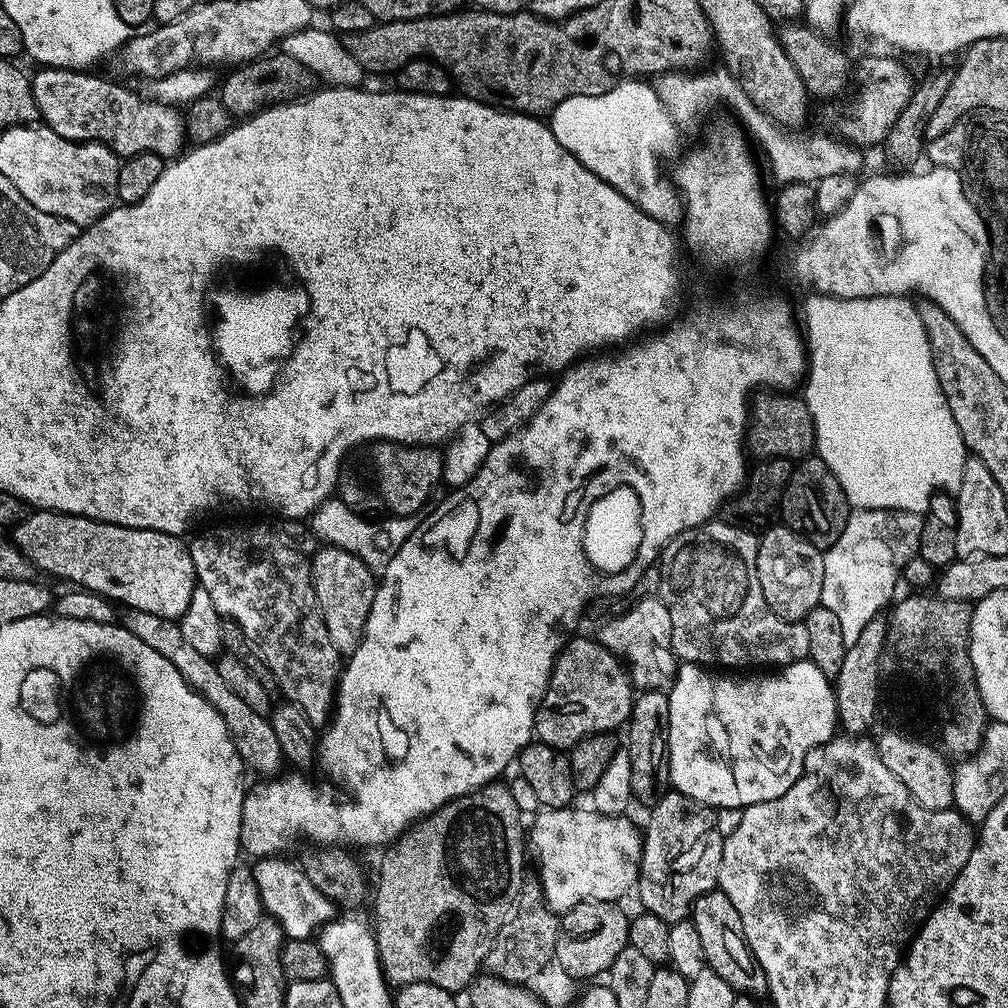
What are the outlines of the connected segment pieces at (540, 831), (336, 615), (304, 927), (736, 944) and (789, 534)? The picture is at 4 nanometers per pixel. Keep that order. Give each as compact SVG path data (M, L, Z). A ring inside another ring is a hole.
M591 807L547 808L540 810L536 821L530 824L526 832L526 844L530 856L536 859L536 868L540 871L538 883L544 892L544 902L551 912L563 914L569 912L587 900L607 900L620 902L628 891L637 887L640 879L640 856L644 852L641 829L635 828L627 815L604 816Z
M323 545L320 548L310 560L316 600L319 602L323 622L326 623L331 645L340 655L349 656L357 648L364 633L378 582L375 573L372 573L356 555L332 545Z
M260 858L251 865L258 894L262 898L265 913L271 919L278 920L284 935L289 940L306 940L313 937L325 924L337 915L337 905L333 904L314 882L303 872L301 865L284 860L288 858Z
M713 890L697 898L690 909L690 919L694 930L698 930L698 938L702 941L702 954L707 967L723 978L737 994L745 996L763 997L768 990L766 974L762 966L744 941L744 934L740 931L738 910L734 910L734 902L726 898L726 894Z
M767 528L763 529L764 536L762 532L756 546L756 569L762 594L774 614L784 620L803 621L810 610L821 607L824 552L792 528Z

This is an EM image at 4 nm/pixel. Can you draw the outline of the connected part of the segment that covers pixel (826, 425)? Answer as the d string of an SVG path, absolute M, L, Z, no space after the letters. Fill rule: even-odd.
M903 295L898 296L862 296L856 298L850 298L849 300L839 300L837 296L823 297L822 303L824 303L824 312L808 312L804 316L804 324L802 323L802 332L806 337L806 352L810 357L810 363L806 368L806 381L808 385L805 386L804 392L802 391L802 399L808 406L808 413L812 416L812 431L816 434L816 442L814 445L815 451L824 459L826 466L834 474L834 478L838 478L838 482L842 486L842 490L846 494L849 505L853 509L857 508L893 508L899 512L919 512L921 514L928 511L928 504L931 502L934 493L937 490L943 490L948 494L955 494L960 491L960 483L962 482L962 470L964 469L964 462L966 459L966 449L964 446L964 439L962 434L958 430L958 426L954 422L954 414L950 414L950 406L946 402L946 398L942 394L940 389L940 383L938 382L938 374L936 373L936 363L932 361L932 347L928 341L928 332L924 329L924 323L920 317L921 309L915 308L911 304L911 299L905 298Z

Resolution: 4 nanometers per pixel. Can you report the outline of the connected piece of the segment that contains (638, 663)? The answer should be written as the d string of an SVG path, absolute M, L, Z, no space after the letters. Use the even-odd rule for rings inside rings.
M660 598L637 599L633 604L633 608L626 609L621 616L599 625L604 631L600 643L605 644L626 665L633 689L645 692L671 689L676 679L678 653L672 643L670 610Z

